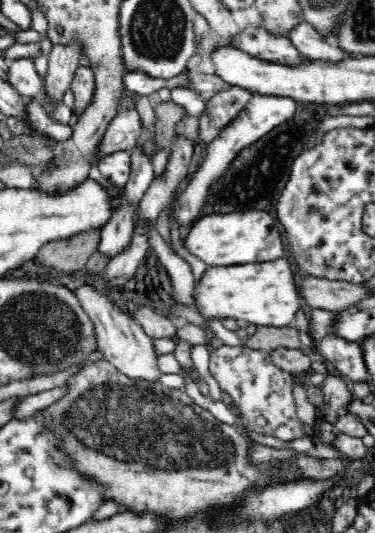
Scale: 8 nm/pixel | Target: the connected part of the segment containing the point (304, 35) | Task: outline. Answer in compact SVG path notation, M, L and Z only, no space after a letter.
M305 20L301 24L297 24L287 34L287 37L297 47L297 51L310 60L339 62L339 60L345 60L345 58L351 57L349 53L342 51L336 44L321 37L317 33L317 29Z

